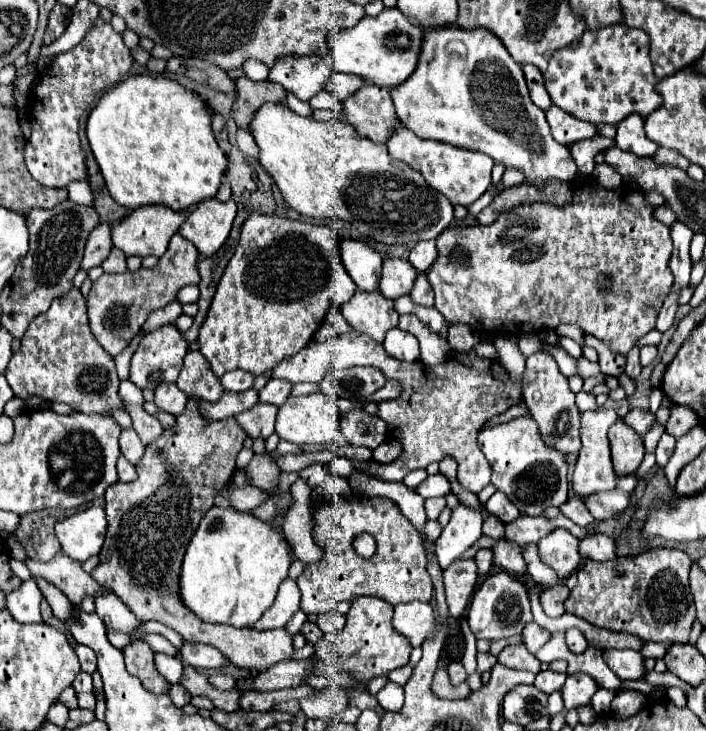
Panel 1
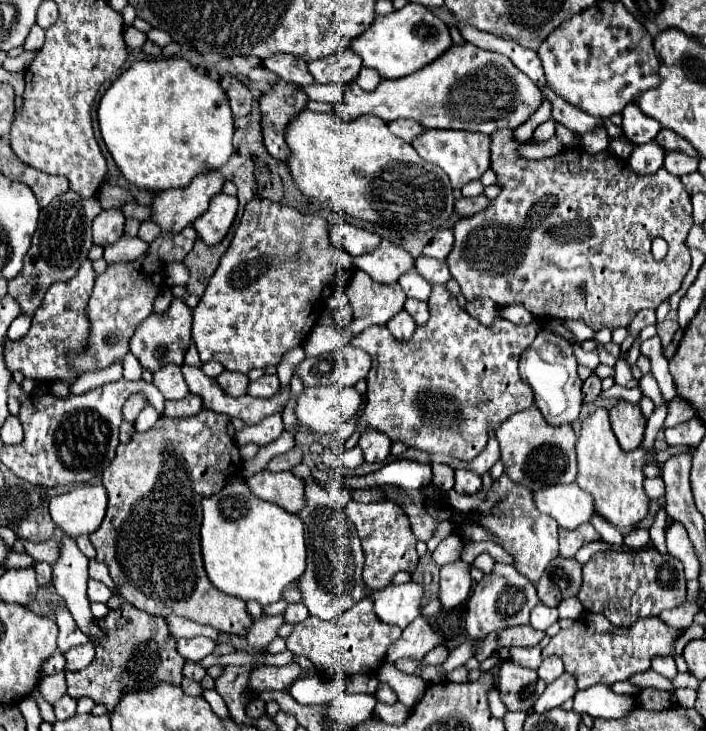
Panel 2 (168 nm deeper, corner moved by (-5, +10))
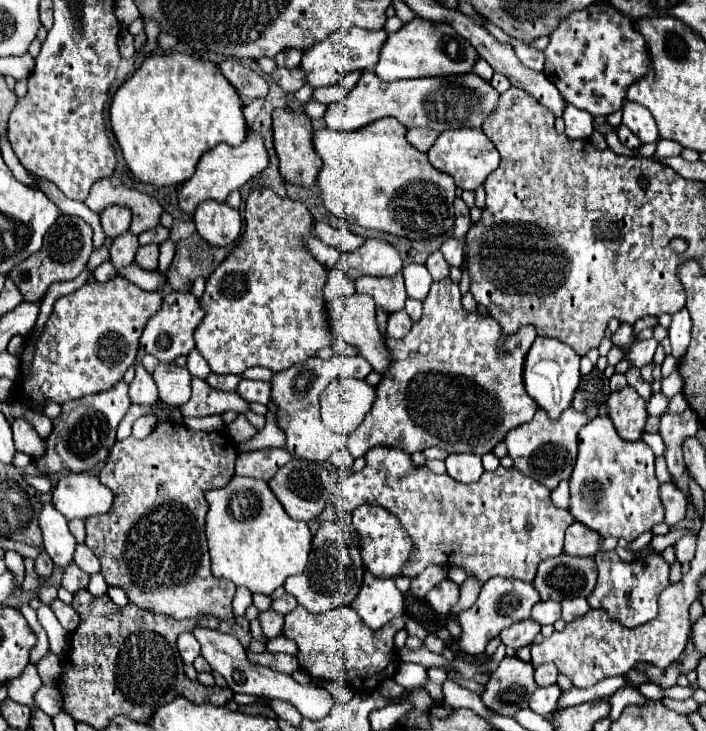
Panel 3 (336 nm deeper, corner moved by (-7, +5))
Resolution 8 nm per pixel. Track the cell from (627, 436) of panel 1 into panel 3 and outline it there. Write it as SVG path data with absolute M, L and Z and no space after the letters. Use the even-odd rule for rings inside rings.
M625 386L621 392L613 392L607 404L609 404L607 412L615 424L617 434L627 442L641 440L647 420L645 400L631 386Z

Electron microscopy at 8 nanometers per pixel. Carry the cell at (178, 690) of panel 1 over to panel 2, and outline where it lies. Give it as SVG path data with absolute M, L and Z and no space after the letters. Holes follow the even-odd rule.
M187 661L185 667L183 667L183 675L189 677L189 679L195 679L195 681L201 681L205 677L205 673L207 673L207 669L199 663L189 663Z

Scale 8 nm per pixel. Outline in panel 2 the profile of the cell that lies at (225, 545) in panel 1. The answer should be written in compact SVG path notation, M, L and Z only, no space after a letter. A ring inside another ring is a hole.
M235 479L227 483L217 495L203 499L203 525L201 525L201 549L205 571L211 583L233 597L241 597L243 601L255 599L261 605L269 605L281 599L283 587L295 583L299 575L305 571L305 537L303 537L303 521L285 511L283 507L263 501L247 489L245 479Z

